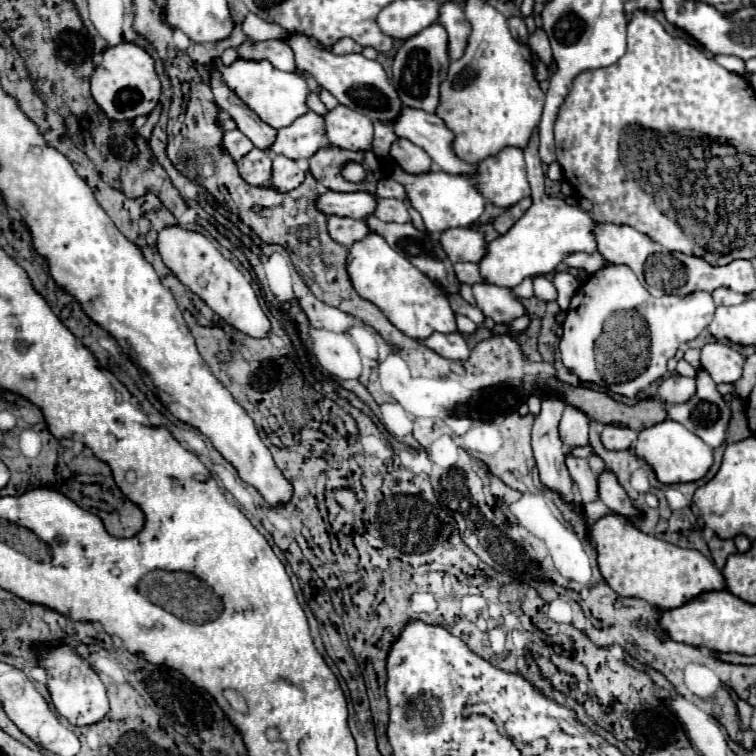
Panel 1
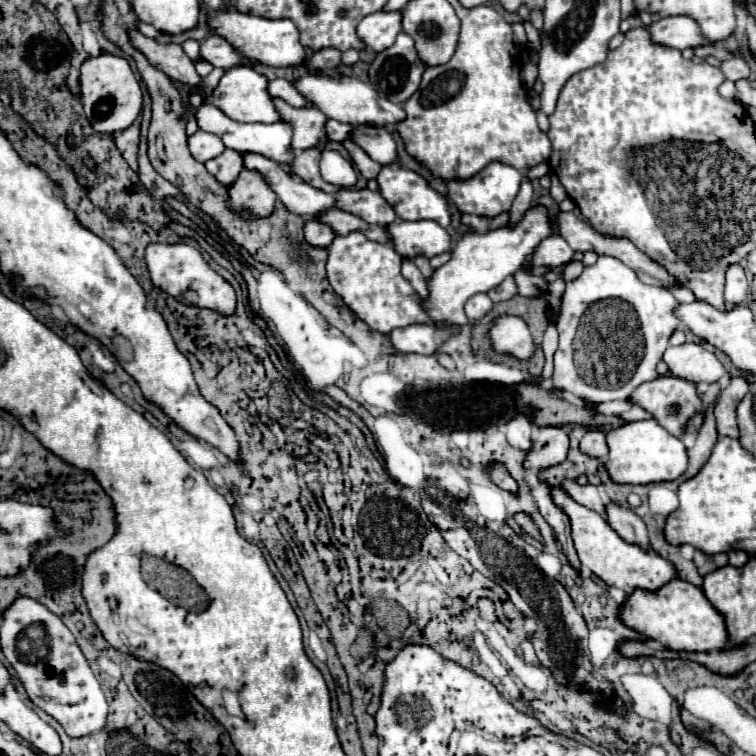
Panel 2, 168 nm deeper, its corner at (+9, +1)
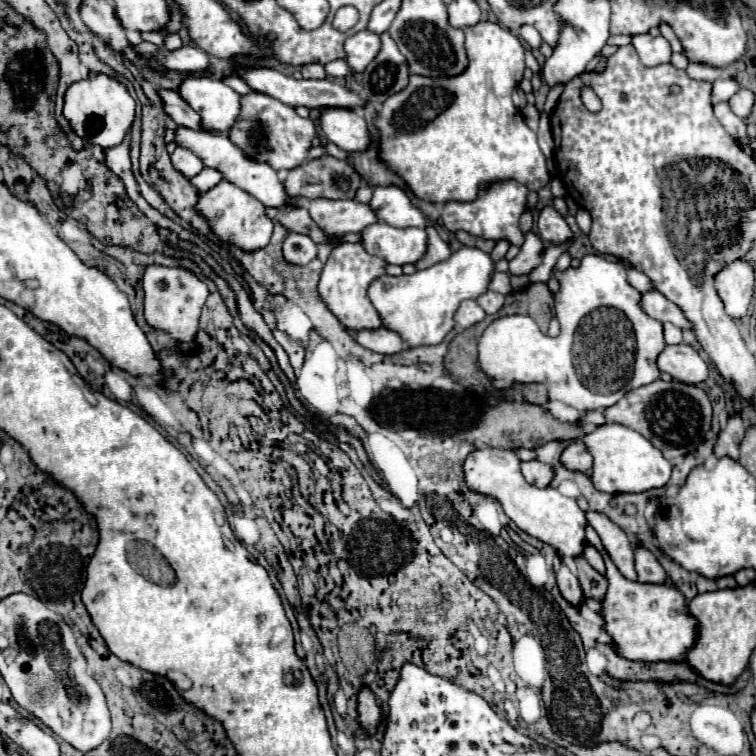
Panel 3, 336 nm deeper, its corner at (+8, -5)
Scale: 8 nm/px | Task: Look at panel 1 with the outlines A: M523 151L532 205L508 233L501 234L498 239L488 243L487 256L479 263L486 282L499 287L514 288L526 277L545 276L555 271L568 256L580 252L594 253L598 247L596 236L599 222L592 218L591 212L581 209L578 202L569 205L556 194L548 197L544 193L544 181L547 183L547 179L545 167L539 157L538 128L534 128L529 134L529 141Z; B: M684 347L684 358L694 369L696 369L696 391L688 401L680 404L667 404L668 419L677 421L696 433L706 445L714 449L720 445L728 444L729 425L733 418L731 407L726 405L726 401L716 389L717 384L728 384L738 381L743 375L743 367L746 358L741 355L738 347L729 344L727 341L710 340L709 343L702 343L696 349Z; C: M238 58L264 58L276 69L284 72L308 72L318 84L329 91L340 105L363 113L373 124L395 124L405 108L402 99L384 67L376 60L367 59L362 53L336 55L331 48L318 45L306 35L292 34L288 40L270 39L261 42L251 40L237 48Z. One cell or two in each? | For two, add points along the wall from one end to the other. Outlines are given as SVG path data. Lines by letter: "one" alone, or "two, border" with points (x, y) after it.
A: one
B: two, border (700, 347), (701, 365), (717, 383)
C: two, border (287, 40), (293, 51), (297, 69)

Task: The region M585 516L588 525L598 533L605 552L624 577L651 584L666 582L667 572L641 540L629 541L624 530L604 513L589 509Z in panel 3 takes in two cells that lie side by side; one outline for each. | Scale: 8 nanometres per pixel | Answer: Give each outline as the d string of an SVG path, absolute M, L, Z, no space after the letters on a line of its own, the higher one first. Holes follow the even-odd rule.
M586 510L585 516L588 525L596 530L605 552L609 554L617 570L628 580L637 580L634 567L634 545L629 541L628 535L611 518L596 510Z
M635 539L632 543L634 545L634 567L638 582L665 583L667 572L664 571L664 567L658 562L654 553L645 548L639 539Z

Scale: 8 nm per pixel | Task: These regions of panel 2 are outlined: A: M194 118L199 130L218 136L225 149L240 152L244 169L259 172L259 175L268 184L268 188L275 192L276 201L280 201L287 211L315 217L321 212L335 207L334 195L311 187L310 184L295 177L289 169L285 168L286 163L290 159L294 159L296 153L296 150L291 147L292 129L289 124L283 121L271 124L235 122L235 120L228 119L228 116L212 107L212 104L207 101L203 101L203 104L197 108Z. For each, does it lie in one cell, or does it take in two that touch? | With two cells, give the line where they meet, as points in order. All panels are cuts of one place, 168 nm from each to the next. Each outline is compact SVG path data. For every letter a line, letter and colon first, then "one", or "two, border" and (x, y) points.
A: two, border (241, 153), (243, 151), (253, 151), (274, 159), (284, 166)

